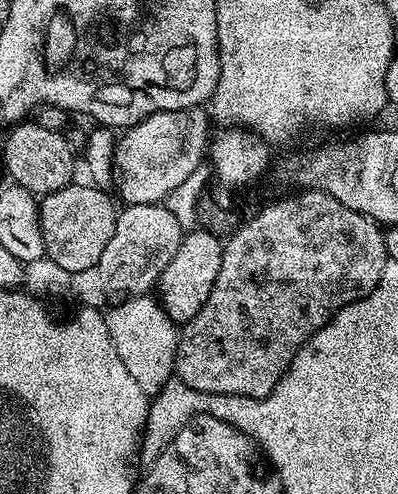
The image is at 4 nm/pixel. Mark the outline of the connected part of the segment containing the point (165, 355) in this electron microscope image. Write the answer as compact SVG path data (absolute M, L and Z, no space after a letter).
M151 295L129 297L115 304L118 305L103 311L112 346L128 374L147 395L153 396L163 388L164 382L173 377L180 335L178 326Z

